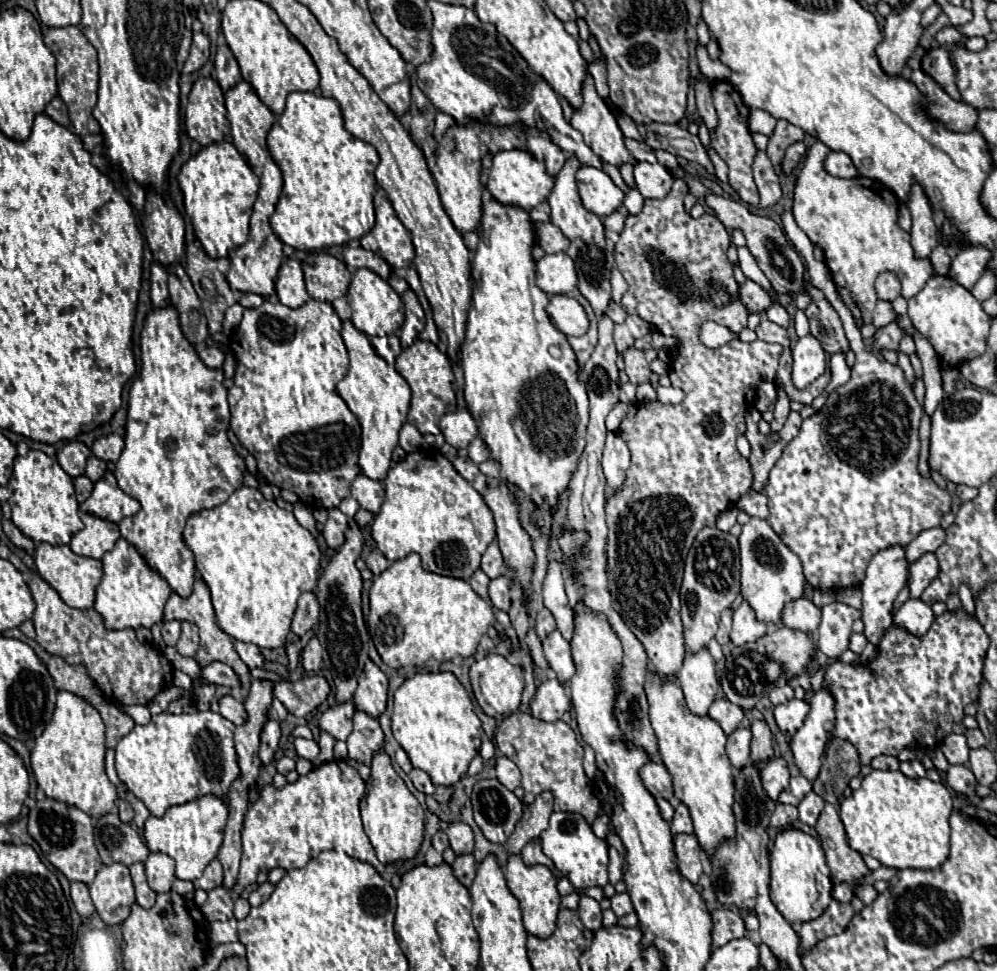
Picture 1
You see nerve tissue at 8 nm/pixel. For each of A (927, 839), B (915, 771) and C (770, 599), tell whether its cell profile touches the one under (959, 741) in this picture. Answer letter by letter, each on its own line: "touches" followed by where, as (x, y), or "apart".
A: apart
B: apart
C: apart

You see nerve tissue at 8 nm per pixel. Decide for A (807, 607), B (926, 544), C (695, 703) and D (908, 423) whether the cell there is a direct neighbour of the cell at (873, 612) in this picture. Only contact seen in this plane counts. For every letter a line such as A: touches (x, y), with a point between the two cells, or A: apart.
A: apart
B: touches (905, 557)
C: apart
D: touches (874, 555)

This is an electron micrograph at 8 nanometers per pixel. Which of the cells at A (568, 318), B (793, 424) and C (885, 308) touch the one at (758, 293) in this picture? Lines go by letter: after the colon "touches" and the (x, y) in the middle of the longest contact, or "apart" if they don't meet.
A: apart
B: apart
C: apart

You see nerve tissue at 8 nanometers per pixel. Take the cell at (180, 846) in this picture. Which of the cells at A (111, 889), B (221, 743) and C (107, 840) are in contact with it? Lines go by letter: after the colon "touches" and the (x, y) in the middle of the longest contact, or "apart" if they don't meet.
A: apart
B: touches (188, 802)
C: touches (144, 841)

